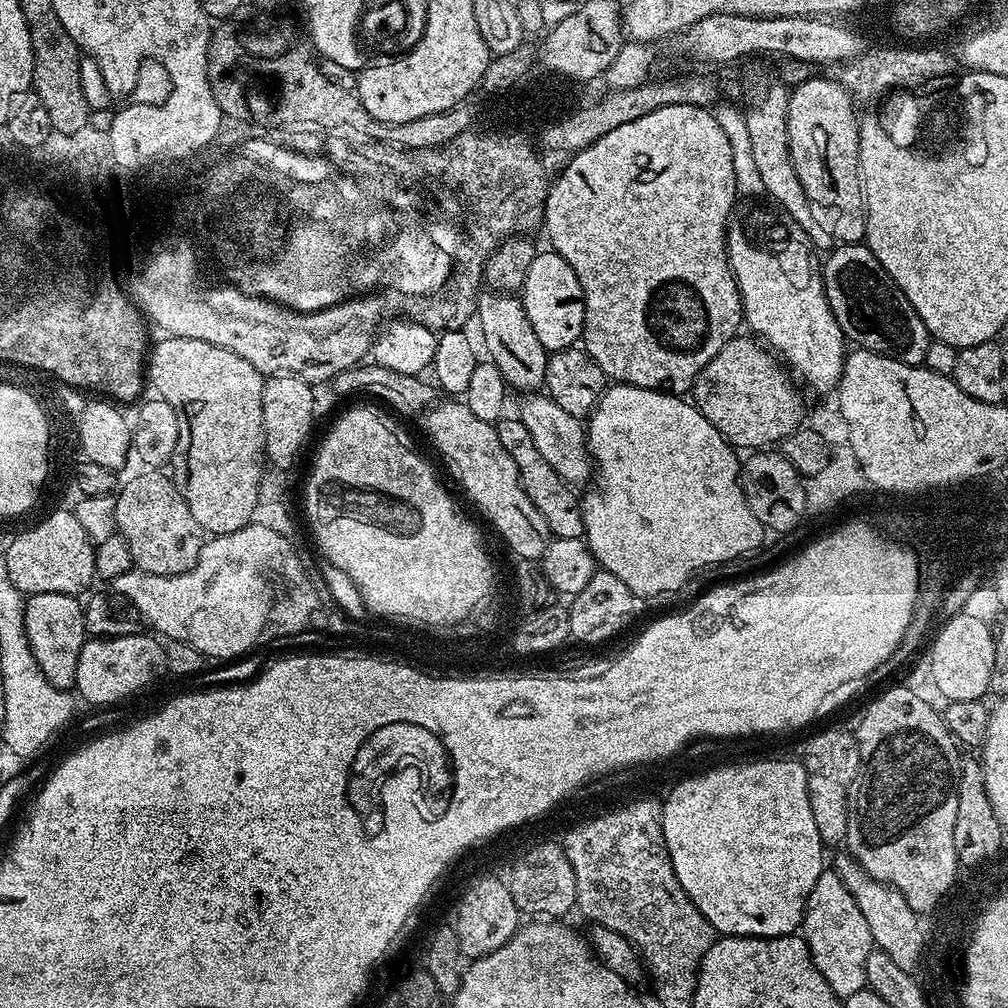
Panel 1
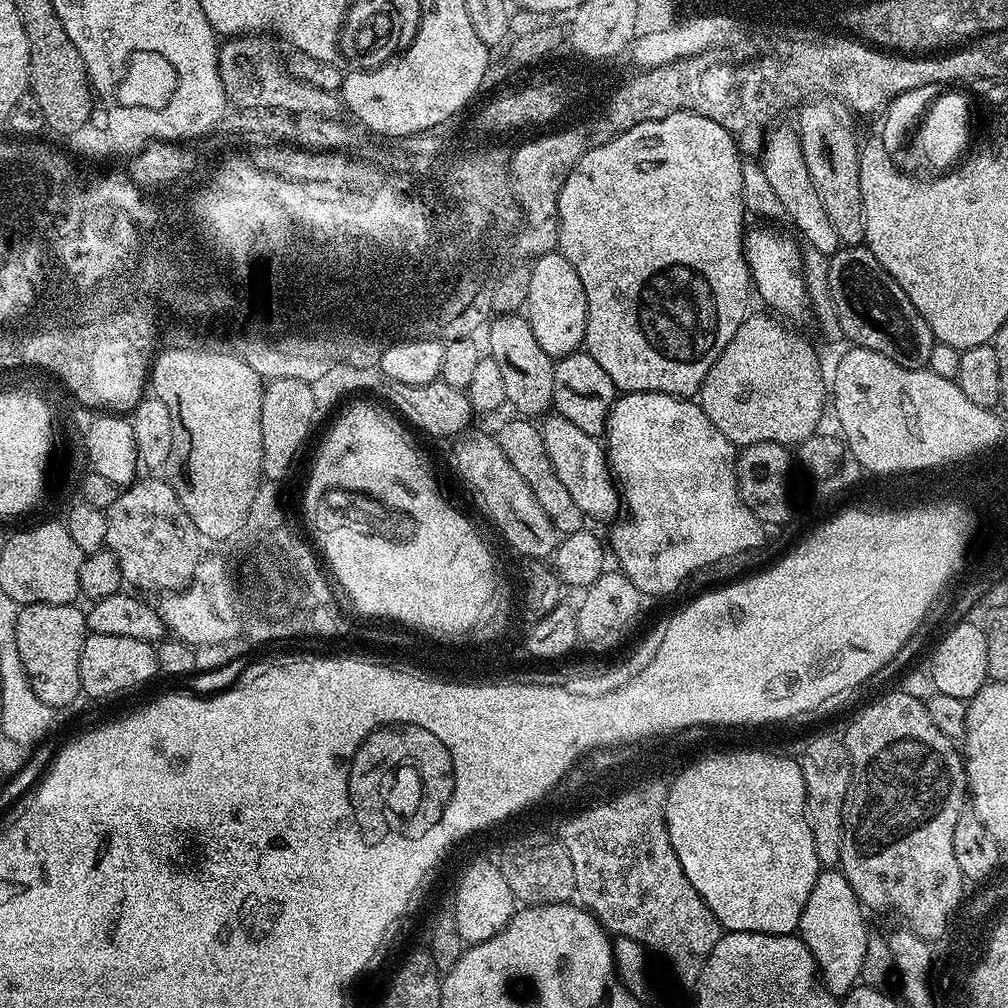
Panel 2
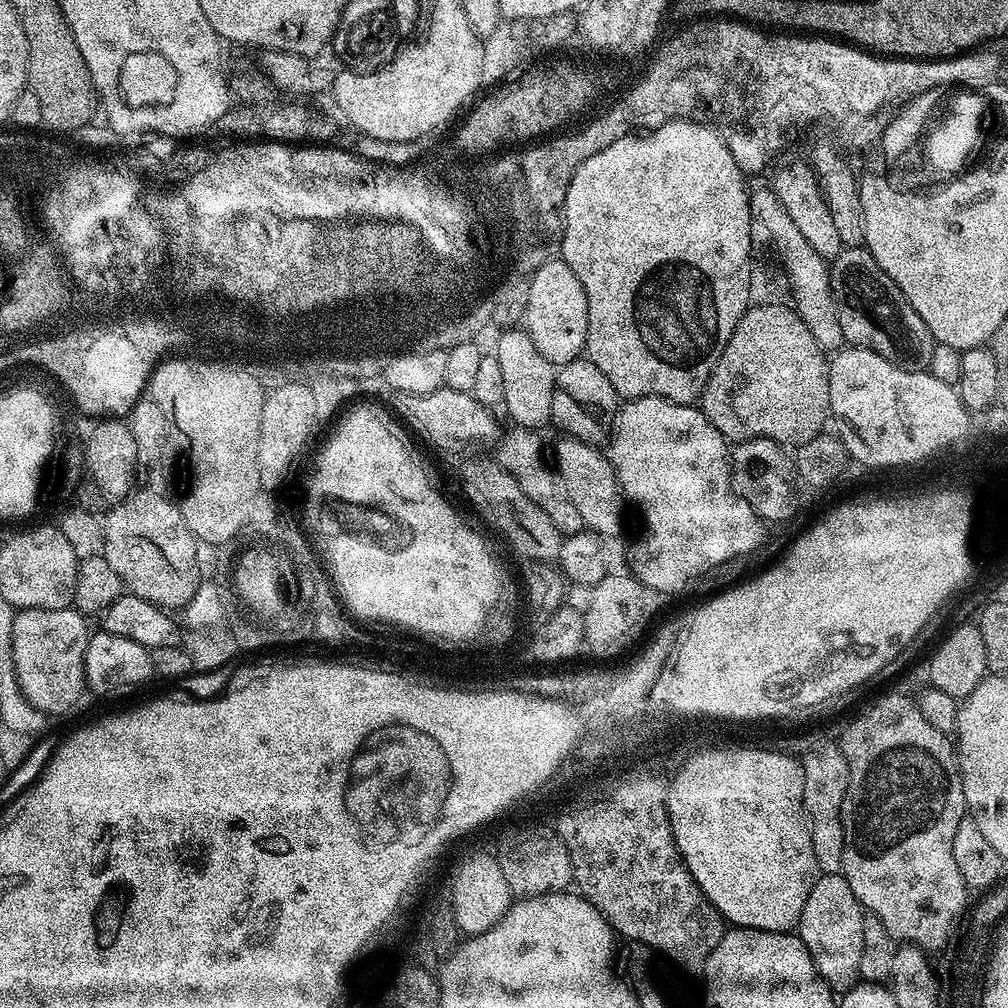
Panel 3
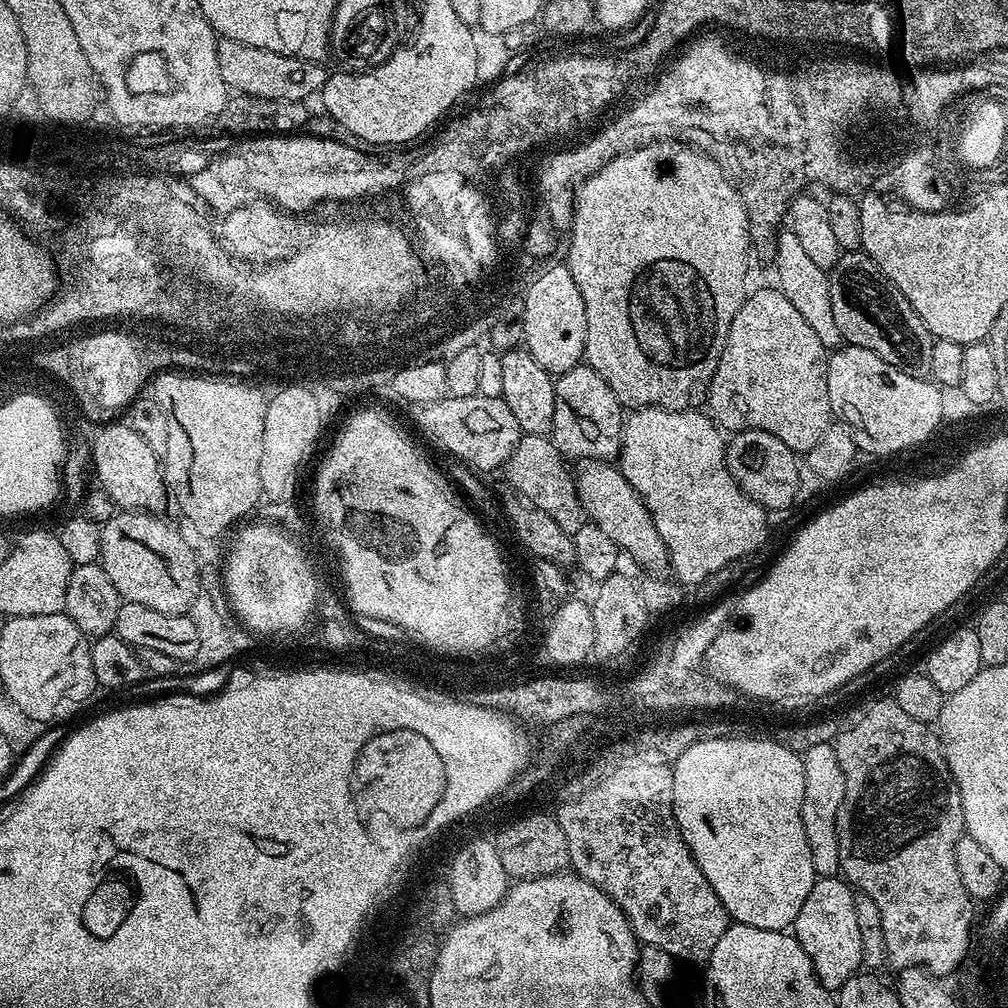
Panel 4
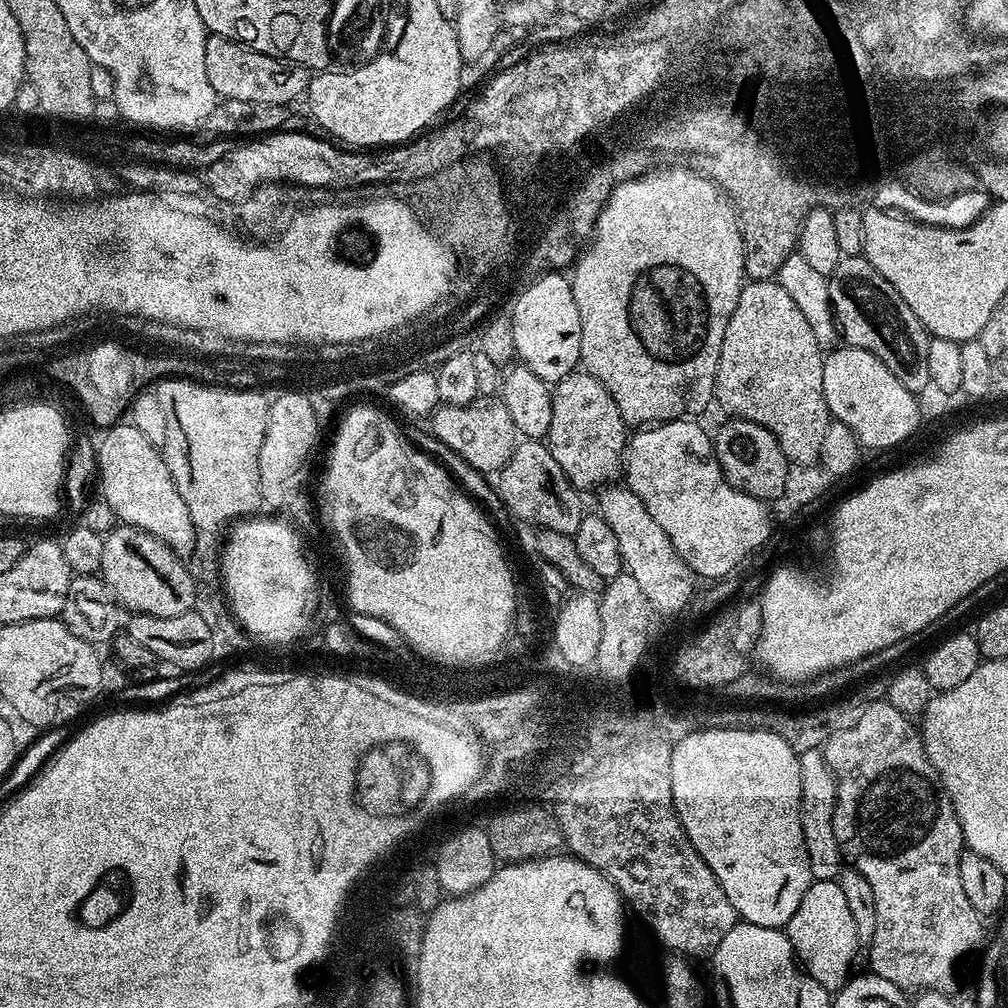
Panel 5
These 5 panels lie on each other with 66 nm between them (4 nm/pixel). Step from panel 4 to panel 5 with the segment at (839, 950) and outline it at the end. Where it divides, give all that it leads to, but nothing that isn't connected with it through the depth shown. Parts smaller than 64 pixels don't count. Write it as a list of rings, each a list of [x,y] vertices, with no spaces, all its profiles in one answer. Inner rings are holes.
[[[813,880],[811,886],[802,894],[798,910],[789,918],[786,931],[796,959],[814,982],[818,982],[827,992],[840,991],[850,979],[852,963],[856,951],[862,948],[858,930],[854,930],[854,918],[842,895],[842,886],[836,880]]]

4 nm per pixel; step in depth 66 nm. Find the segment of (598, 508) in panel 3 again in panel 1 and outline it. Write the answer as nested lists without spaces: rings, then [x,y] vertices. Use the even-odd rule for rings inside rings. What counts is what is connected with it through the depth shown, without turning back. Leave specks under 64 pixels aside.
[[[528,394],[521,400],[524,401],[520,404],[518,419],[522,426],[526,426],[526,430],[530,430],[530,438],[534,438],[538,454],[542,454],[542,458],[550,462],[554,474],[561,476],[568,484],[587,485],[593,479],[594,465],[588,452],[588,437],[581,417],[566,414],[566,410],[562,410],[562,406],[558,406],[558,402],[554,402],[547,394]]]

